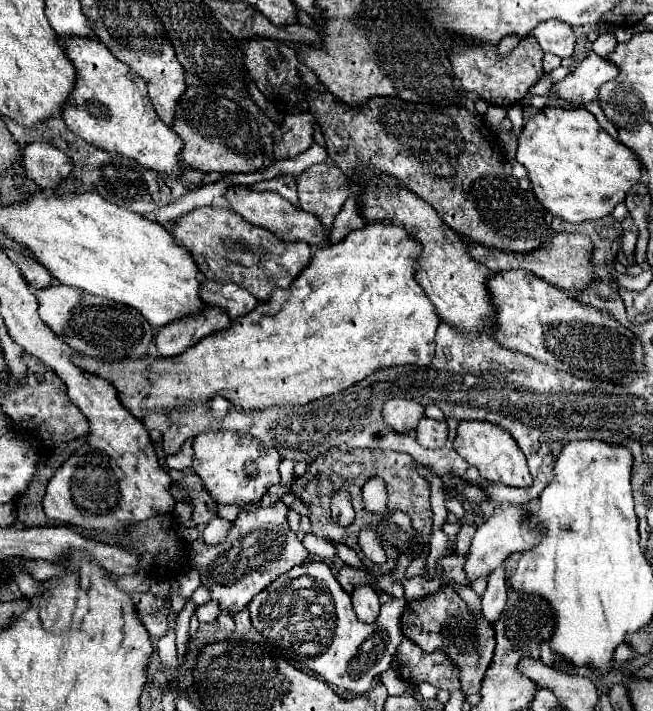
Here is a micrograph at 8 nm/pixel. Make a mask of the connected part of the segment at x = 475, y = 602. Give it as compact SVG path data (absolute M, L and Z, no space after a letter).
M448 581L446 585L450 585L450 587L454 587L458 593L460 593L460 597L468 603L468 607L470 607L470 611L474 613L474 615L478 615L480 611L482 611L482 605L480 605L480 597L470 589L470 587L464 587L464 585L456 585L454 581Z

